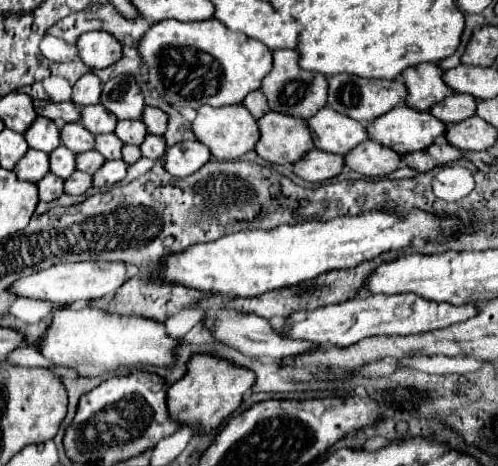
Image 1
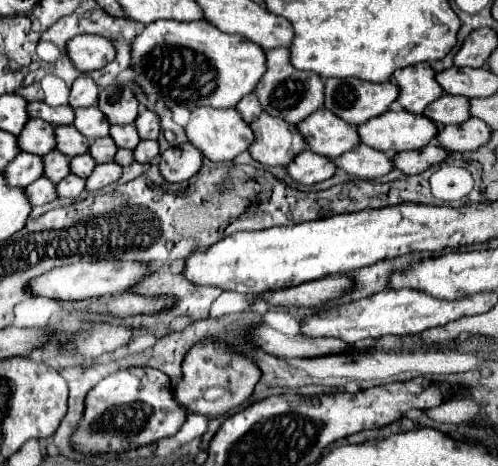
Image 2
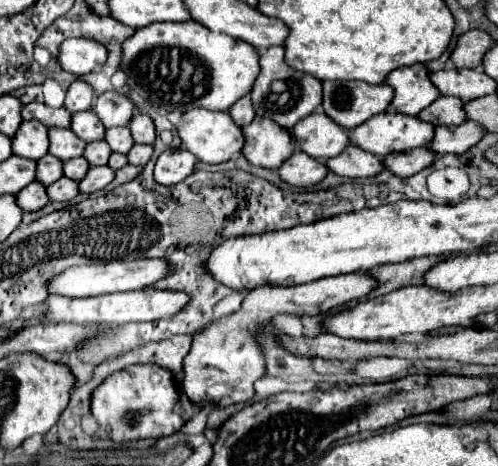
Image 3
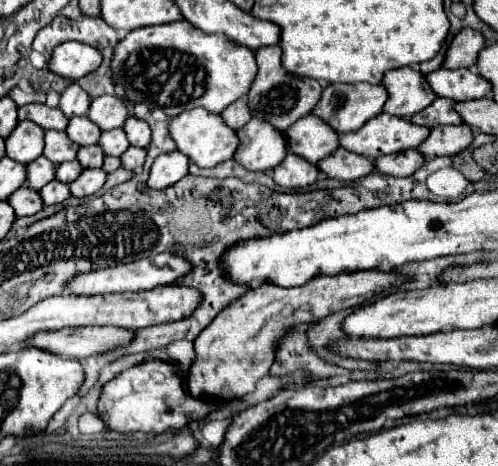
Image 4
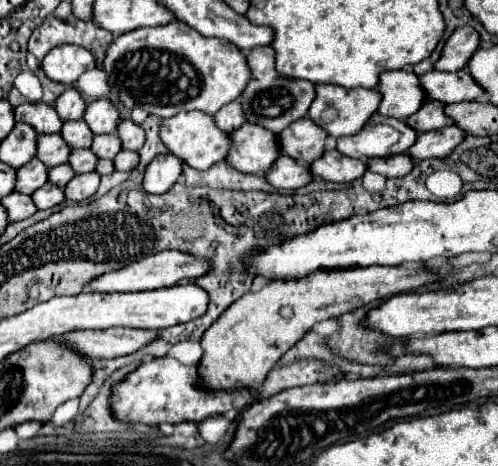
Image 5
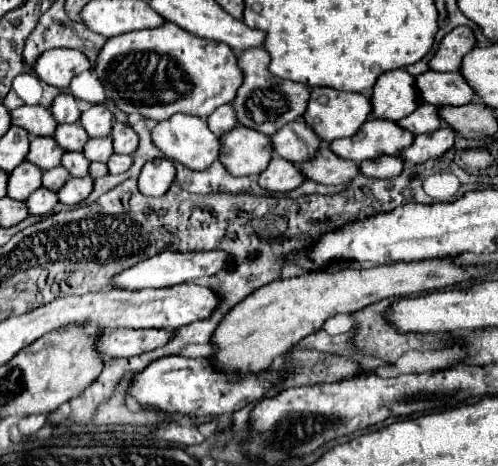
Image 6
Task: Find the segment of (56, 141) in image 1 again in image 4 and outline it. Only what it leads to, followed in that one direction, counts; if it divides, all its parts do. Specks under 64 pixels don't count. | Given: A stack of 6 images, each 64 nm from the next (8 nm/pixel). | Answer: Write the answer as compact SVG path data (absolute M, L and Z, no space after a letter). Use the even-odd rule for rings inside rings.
M30 120L18 122L16 130L6 138L6 156L16 162L28 164L38 156L42 156L42 150L44 150L44 130L36 128L36 124L32 124Z

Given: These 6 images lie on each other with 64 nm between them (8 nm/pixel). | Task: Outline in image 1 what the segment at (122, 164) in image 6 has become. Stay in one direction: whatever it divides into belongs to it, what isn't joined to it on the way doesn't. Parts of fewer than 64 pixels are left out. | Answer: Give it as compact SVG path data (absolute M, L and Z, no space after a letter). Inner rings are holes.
M148 134L146 140L142 142L140 150L142 150L142 156L146 156L146 158L154 158L154 160L162 158L164 152L166 152L164 136L150 136L150 134Z

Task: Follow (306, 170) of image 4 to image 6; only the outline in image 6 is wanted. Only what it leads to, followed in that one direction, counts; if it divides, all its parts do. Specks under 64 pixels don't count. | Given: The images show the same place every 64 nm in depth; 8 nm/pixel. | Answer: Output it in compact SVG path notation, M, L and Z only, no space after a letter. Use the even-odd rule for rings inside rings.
M274 156L268 168L258 176L258 184L270 192L290 192L306 182L300 168L284 158Z

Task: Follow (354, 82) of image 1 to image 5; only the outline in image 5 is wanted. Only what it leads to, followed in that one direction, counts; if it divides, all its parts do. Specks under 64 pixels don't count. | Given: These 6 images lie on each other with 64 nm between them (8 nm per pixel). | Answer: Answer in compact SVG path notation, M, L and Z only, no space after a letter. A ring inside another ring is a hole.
M320 84L316 86L316 100L310 106L308 116L320 124L330 136L338 138L338 136L348 136L348 134L356 134L360 132L362 124L378 110L380 106L380 92L372 90L372 88L340 88L340 86L332 86L332 84Z

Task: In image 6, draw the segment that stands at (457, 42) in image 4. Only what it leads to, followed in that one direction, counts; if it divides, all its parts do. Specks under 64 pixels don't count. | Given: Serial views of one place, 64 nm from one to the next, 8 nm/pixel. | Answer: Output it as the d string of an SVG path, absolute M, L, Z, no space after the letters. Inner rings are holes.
M458 26L444 36L436 56L430 60L430 68L436 72L456 72L462 66L462 58L476 46L474 32L468 26Z

